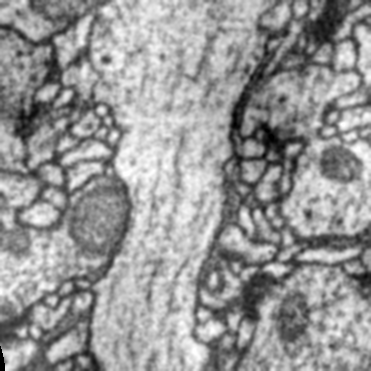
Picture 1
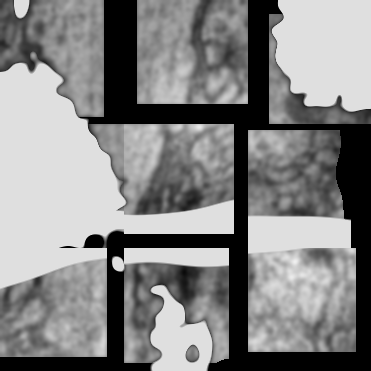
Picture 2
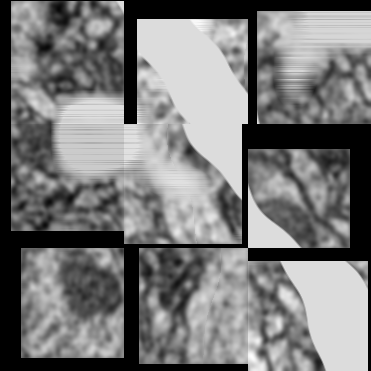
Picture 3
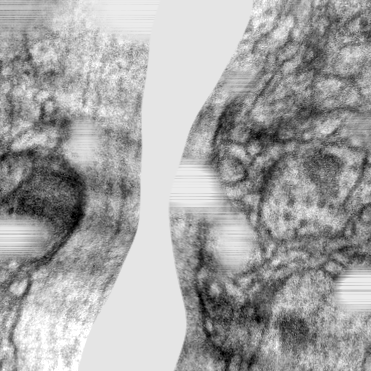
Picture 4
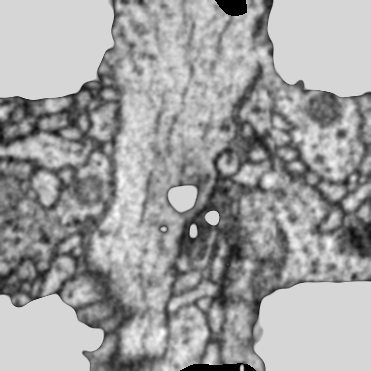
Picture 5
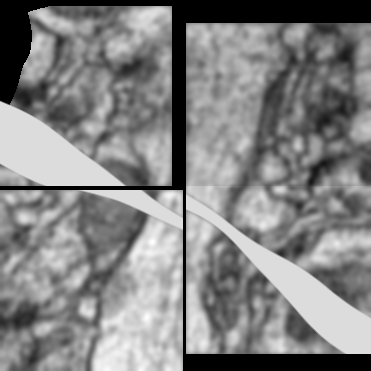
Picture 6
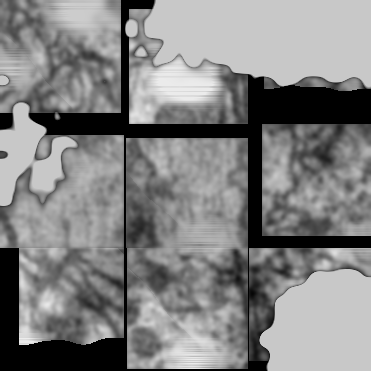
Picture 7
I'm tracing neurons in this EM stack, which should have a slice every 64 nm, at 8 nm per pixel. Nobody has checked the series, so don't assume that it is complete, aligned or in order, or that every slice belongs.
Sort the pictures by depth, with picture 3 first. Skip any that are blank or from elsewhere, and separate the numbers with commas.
3, 6, 4, 1, 2, 5, 7

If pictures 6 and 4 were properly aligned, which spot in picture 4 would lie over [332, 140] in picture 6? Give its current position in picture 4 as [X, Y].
[286, 141]

